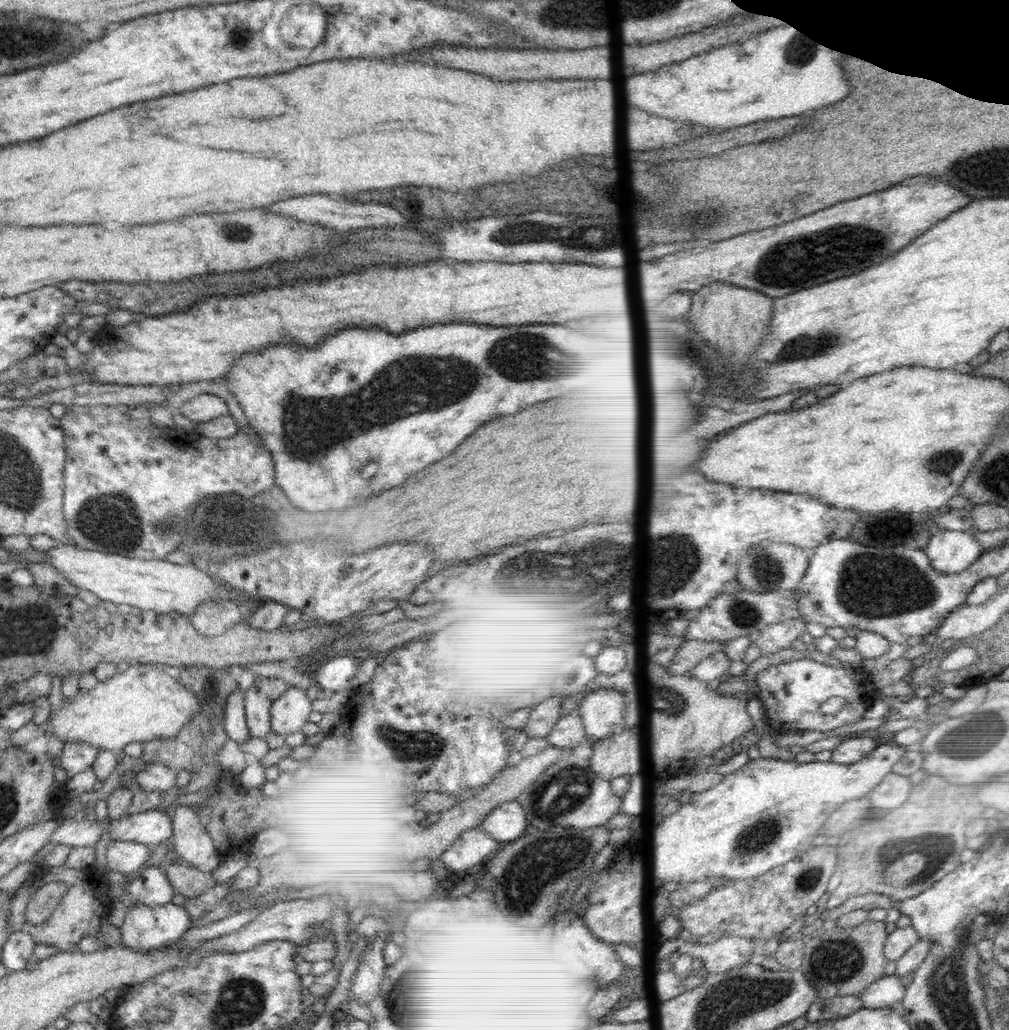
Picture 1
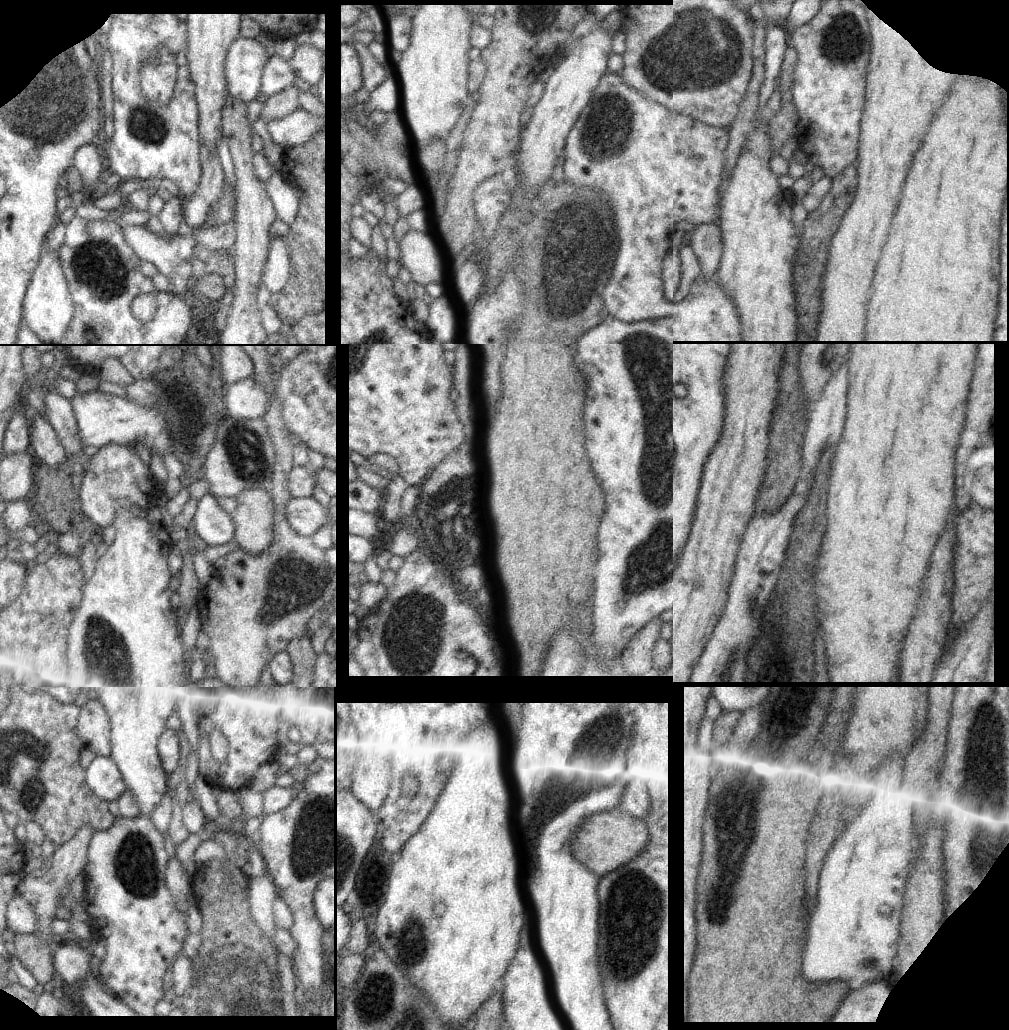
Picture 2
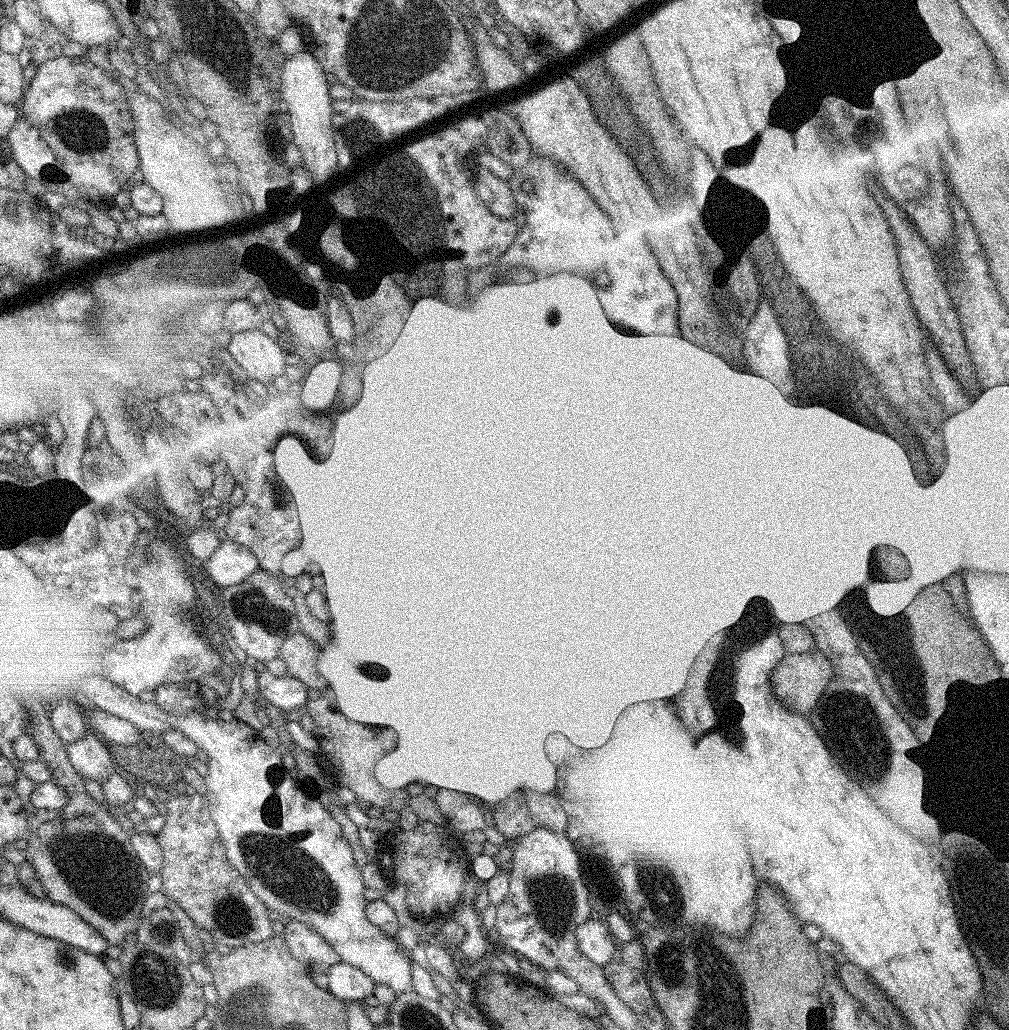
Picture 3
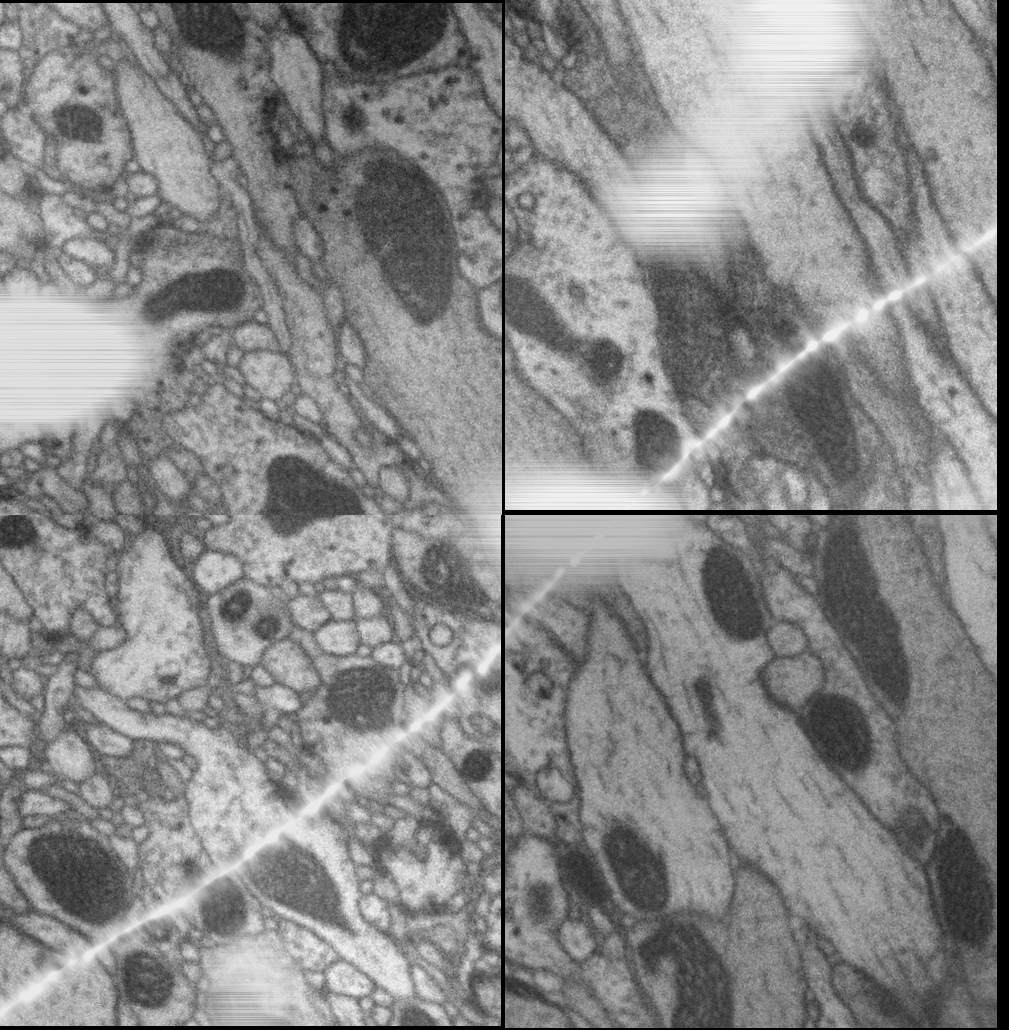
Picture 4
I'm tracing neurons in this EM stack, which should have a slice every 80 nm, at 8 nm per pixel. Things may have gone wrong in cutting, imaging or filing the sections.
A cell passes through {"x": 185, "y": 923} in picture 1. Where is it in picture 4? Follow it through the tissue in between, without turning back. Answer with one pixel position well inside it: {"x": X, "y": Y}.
{"x": 21, "y": 288}

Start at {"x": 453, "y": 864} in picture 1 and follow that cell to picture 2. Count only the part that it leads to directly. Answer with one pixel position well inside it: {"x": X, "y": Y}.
{"x": 236, "y": 365}

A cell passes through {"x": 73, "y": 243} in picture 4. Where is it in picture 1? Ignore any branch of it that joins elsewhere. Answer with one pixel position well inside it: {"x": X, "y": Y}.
{"x": 151, "y": 828}

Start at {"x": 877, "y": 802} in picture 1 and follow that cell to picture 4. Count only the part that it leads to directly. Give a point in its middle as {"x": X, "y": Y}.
{"x": 341, "y": 978}

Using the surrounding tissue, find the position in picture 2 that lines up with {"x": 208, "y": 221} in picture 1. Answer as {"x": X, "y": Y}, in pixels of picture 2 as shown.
{"x": 858, "y": 336}

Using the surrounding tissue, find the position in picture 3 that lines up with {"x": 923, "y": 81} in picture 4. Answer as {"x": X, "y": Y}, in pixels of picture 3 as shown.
{"x": 928, "y": 79}

